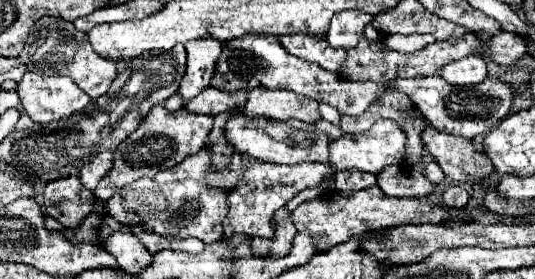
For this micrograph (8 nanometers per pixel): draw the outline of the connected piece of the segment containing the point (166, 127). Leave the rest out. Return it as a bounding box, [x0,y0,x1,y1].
[95,106,213,202]

